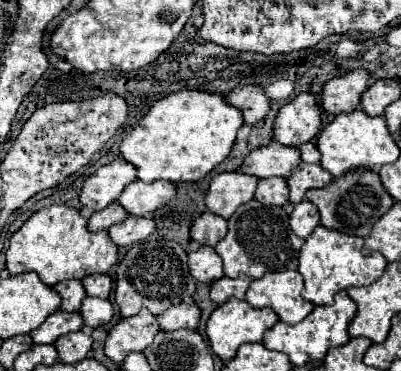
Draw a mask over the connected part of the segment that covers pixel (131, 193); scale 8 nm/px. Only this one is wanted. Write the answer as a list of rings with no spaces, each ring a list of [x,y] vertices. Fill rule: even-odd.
[[[135,180],[121,192],[117,202],[133,216],[147,216],[149,212],[167,206],[175,198],[175,194],[177,186],[167,180],[157,180],[151,184]]]

